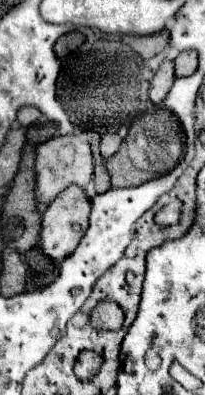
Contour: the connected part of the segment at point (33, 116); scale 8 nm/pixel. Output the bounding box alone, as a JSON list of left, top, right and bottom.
[17,107,41,127]

